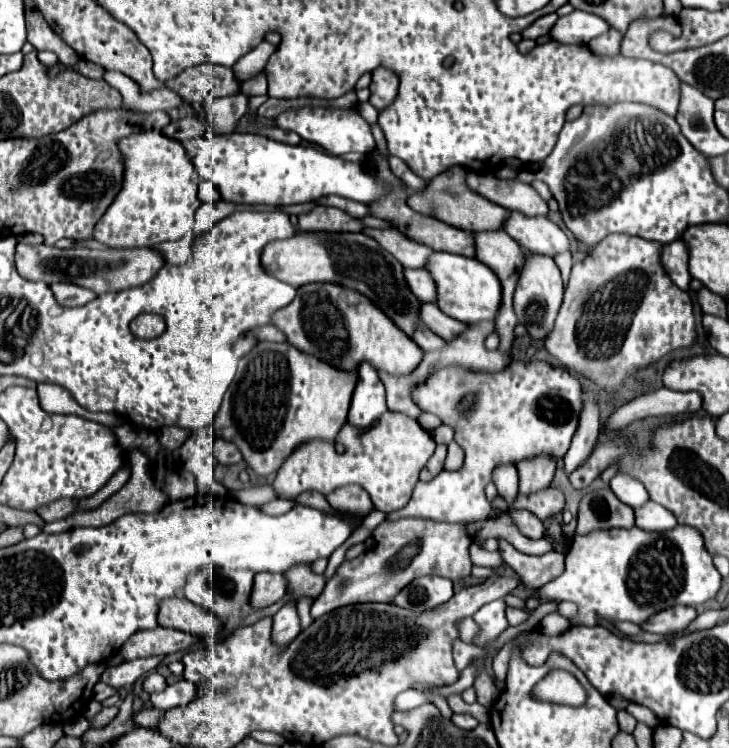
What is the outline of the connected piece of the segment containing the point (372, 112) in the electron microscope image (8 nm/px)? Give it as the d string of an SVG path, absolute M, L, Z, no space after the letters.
M359 102L359 104L357 104L357 110L359 110L359 114L363 114L363 118L365 118L369 124L375 124L375 122L377 122L379 110L377 110L373 104L369 104L369 102Z

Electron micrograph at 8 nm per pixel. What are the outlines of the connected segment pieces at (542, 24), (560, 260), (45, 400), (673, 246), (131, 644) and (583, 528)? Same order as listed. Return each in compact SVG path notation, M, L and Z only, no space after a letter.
M547 14L547 16L535 20L535 22L533 22L529 28L525 28L521 34L523 34L523 38L533 38L533 40L537 40L539 36L549 34L549 30L553 28L555 22L557 22L557 14Z
M569 251L559 253L554 257L554 260L561 271L564 287L566 289L572 269L571 254Z
M39 384L37 386L37 394L41 400L43 410L51 412L51 414L77 414L83 416L87 420L93 420L93 414L85 408L81 408L75 398L71 396L69 390L55 386L55 384Z
M675 240L663 248L663 264L667 264L667 274L675 280L675 284L689 290L689 248L683 240Z
M157 626L155 630L143 630L127 640L119 654L125 662L135 658L149 658L149 656L167 656L175 652L187 650L195 642L195 636L171 628Z
M609 488L591 490L579 504L577 534L589 534L599 528L633 528L635 512L623 504Z

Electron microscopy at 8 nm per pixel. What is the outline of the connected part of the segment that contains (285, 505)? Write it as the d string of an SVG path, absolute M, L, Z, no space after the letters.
M279 498L279 500L273 500L273 502L267 502L263 506L259 506L265 514L271 514L271 516L279 516L279 514L285 514L289 512L291 508L295 506L293 500L285 500L285 498Z

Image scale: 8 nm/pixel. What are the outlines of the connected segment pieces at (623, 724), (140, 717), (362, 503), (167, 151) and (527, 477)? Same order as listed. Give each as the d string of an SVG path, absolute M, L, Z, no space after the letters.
M619 710L619 712L617 712L617 720L619 720L619 728L621 728L623 732L633 732L633 728L635 728L635 724L637 724L637 720L635 720L627 710Z
M147 708L147 710L141 710L135 714L135 722L143 728L157 728L159 722L163 720L165 716L165 710L161 708Z
M357 484L347 486L347 488L339 488L339 492L331 492L331 496L327 496L327 500L335 510L357 516L357 518L363 518L373 510L371 498Z
M143 132L123 140L119 148L127 160L127 178L115 204L95 226L95 240L113 248L149 248L159 242L181 240L193 230L193 216L201 206L197 196L201 180L183 144L161 132Z
M523 460L517 464L519 470L519 494L535 494L549 488L555 472L553 460Z

